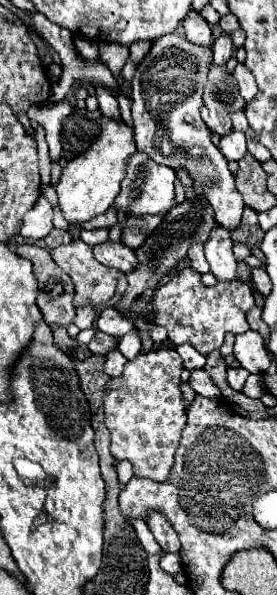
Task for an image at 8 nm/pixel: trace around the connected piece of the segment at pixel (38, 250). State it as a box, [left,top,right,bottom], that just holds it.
[17,244,75,326]

